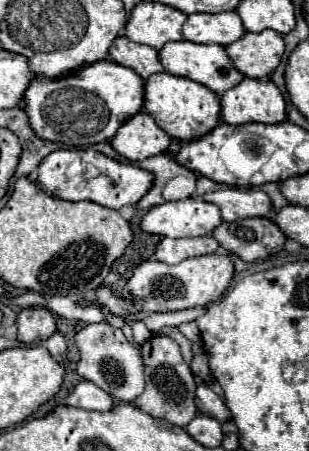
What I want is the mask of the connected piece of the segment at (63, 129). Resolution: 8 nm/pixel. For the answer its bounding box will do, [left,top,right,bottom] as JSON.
[24,60,144,146]

